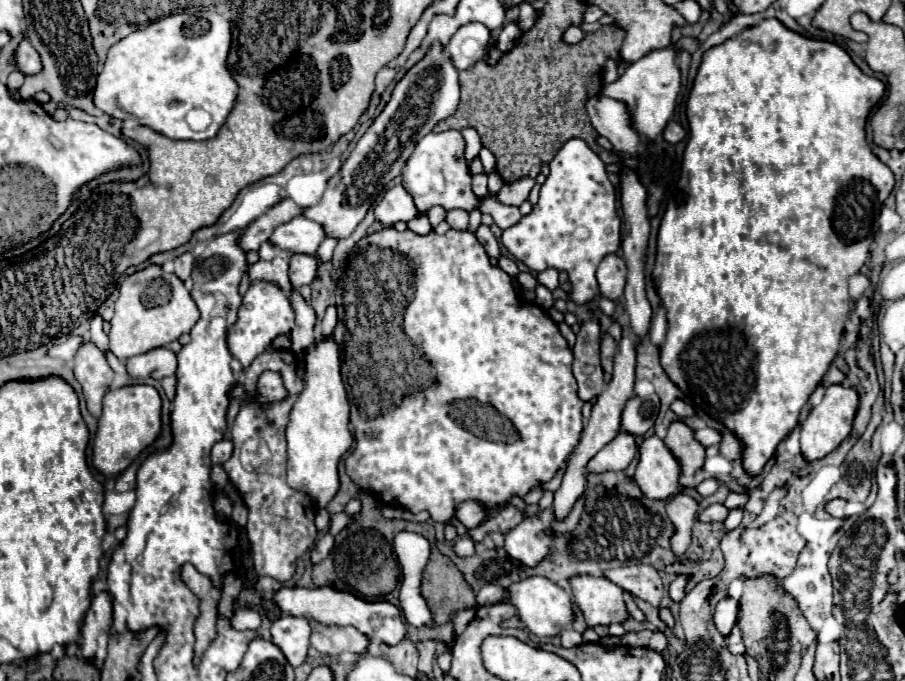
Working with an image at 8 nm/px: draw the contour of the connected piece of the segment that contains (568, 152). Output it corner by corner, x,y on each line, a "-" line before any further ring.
580,138
568,140
548,166
550,166
550,174
542,184
538,202
532,206
530,214
520,218
520,222
516,222
512,228
502,230
502,244
516,260
520,260
524,266
528,266
534,272
542,272
546,268
556,268
558,272
566,272
570,280
570,292
568,292
570,300
574,304
584,306
592,302
592,298
598,294
596,268
600,260
606,254
612,254
620,248
622,222
616,212
616,188
608,180
604,162

